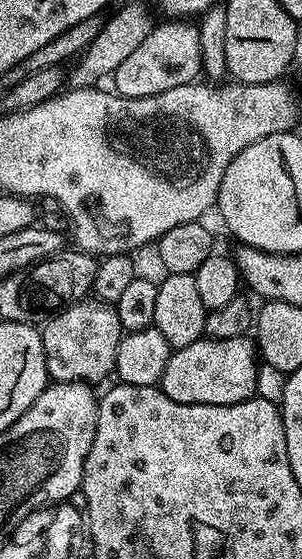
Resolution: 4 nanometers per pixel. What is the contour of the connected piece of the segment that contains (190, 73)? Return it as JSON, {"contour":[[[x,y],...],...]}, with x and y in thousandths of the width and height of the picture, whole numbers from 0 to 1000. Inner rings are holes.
{"contour":[[[626,38],[526,39],[487,59],[487,66],[450,89],[411,106],[368,136],[368,156],[384,168],[424,177],[500,174],[513,166],[553,166],[589,152],[642,147],[669,132],[659,59],[649,47]]]}

